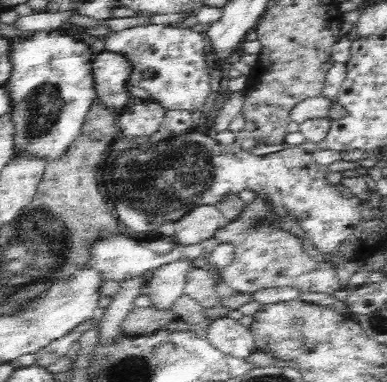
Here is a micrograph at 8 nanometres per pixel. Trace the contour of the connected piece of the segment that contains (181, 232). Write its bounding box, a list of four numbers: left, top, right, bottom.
[174,206,228,246]

